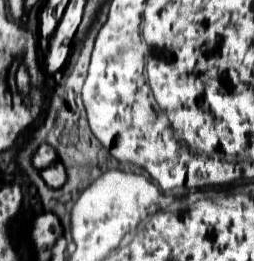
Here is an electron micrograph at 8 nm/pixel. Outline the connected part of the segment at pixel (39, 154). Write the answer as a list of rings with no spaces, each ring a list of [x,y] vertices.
[[[48,143],[40,145],[40,149],[34,153],[34,159],[32,159],[32,163],[34,163],[36,169],[46,169],[46,167],[58,163],[58,161],[60,159],[56,155],[56,149],[52,145],[48,145]]]

